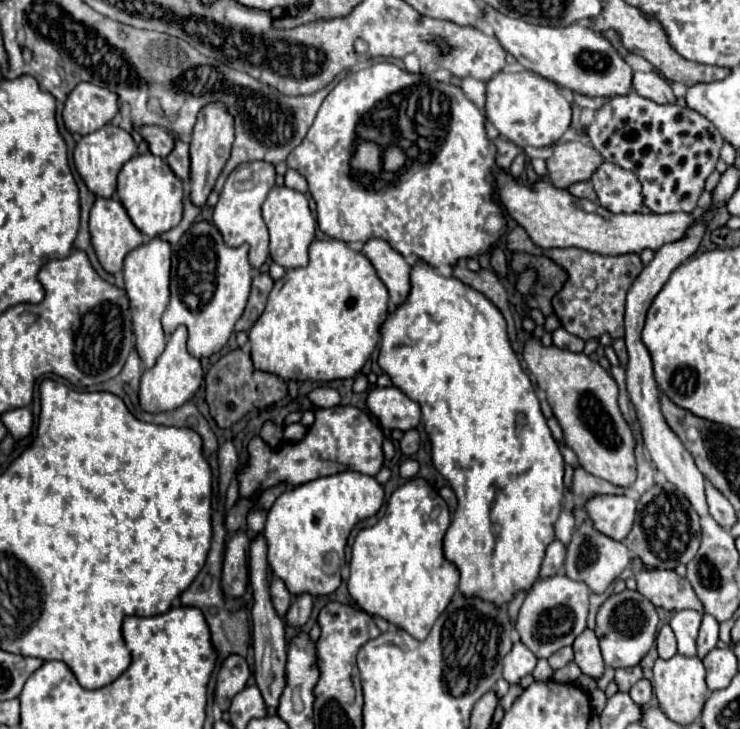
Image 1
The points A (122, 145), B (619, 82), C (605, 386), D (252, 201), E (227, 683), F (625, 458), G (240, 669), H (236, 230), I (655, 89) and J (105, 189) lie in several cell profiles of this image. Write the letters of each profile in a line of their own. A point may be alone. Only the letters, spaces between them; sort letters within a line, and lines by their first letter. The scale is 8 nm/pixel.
A J
B
C F
D H
E G
I

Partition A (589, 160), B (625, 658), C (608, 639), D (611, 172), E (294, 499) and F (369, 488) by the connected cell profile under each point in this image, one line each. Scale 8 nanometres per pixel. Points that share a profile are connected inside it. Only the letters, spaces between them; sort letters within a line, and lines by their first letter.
A
B C
D
E F

